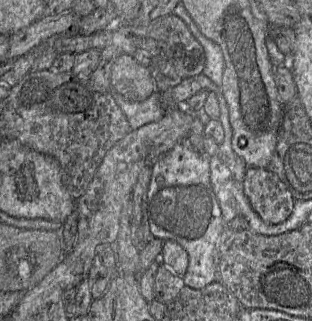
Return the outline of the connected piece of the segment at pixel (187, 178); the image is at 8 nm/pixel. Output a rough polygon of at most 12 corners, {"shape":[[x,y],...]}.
{"shape":[[187,141],[154,164],[151,235],[186,250],[186,286],[219,281],[225,221],[210,158]]}

